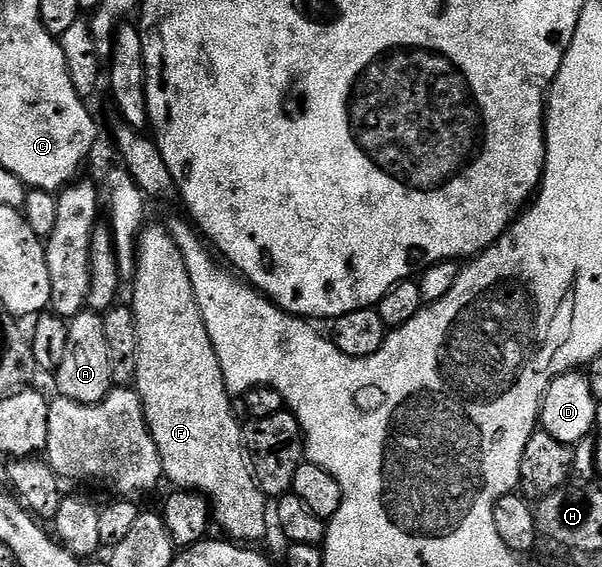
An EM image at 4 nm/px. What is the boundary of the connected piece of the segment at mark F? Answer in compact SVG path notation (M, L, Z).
M146 224L142 228L137 238L137 260L135 262L135 276L132 278L133 284L133 301L131 300L131 308L135 315L135 327L139 331L139 367L137 368L137 380L135 388L141 397L143 403L143 411L145 418L149 424L151 435L155 439L155 447L159 447L159 459L161 460L161 472L166 478L169 477L174 481L176 488L181 491L196 491L209 501L211 517L214 522L221 524L221 529L226 538L232 539L237 543L257 543L253 541L261 541L269 533L269 525L271 529L271 509L267 504L265 492L257 485L257 480L253 478L253 471L247 464L245 455L245 447L241 444L242 422L238 420L232 413L230 403L231 394L227 391L227 387L223 383L223 371L219 367L219 355L215 355L215 347L211 343L211 339L207 335L207 327L203 323L203 315L199 311L199 303L197 296L191 285L191 275L187 273L187 263L172 232L168 228L164 229L161 225Z

